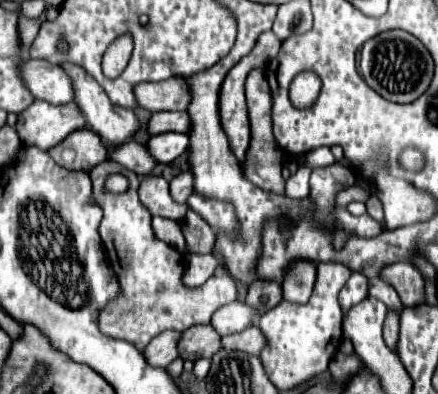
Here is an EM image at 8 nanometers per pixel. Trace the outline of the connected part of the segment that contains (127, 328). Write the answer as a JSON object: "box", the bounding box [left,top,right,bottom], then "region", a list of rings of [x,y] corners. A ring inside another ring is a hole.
{"box":[90,161,236,351],"region":[[[106,161],[90,169],[90,179],[94,203],[100,205],[104,211],[100,223],[100,237],[108,261],[122,287],[122,295],[118,295],[114,303],[106,303],[102,315],[98,315],[98,327],[102,327],[104,335],[134,343],[134,347],[142,351],[150,343],[150,339],[154,339],[162,331],[186,331],[192,325],[210,323],[214,311],[236,299],[236,283],[226,273],[212,275],[208,283],[200,287],[188,288],[182,283],[182,255],[172,245],[156,238],[152,231],[150,215],[166,215],[170,219],[182,219],[186,215],[186,205],[180,205],[170,197],[168,181],[164,177],[146,175],[140,183],[136,173],[120,167],[118,163]],[[112,173],[120,173],[128,179],[128,189],[124,193],[108,193],[104,189],[106,179]],[[138,183],[142,203],[138,199]]]}

